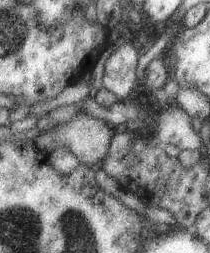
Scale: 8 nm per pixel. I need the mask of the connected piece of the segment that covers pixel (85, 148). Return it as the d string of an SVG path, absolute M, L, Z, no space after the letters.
M78 112L70 121L53 127L34 138L34 145L38 149L50 155L59 147L67 147L76 154L82 164L95 169L102 169L103 162L110 151L115 136L112 133L115 127L105 121L90 117L84 112Z

